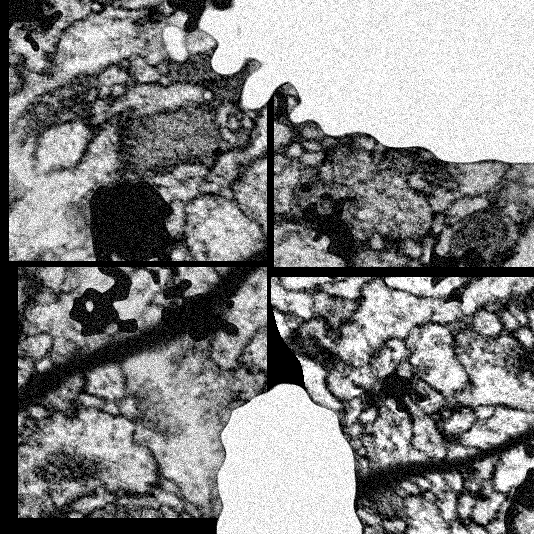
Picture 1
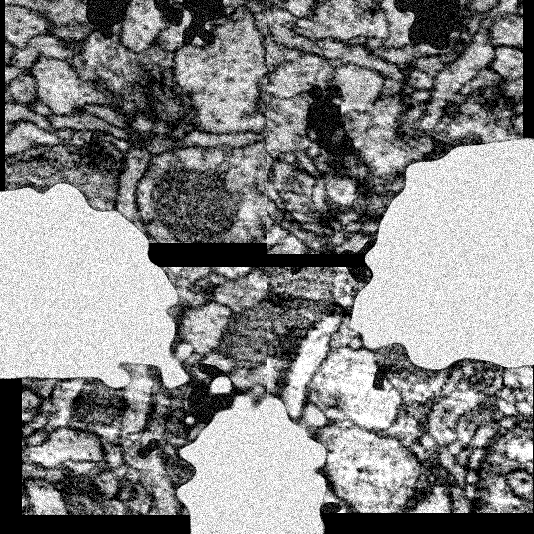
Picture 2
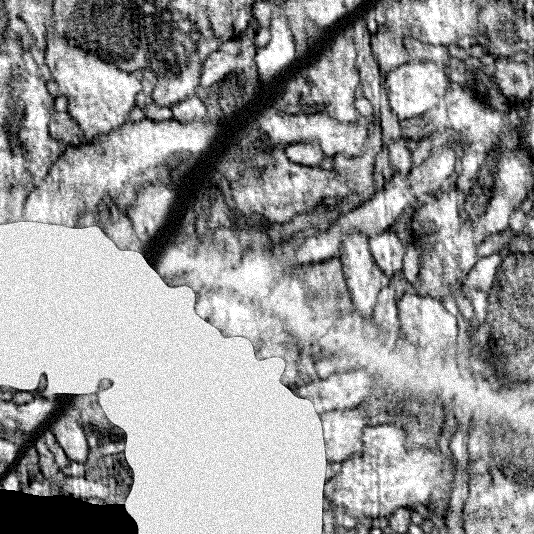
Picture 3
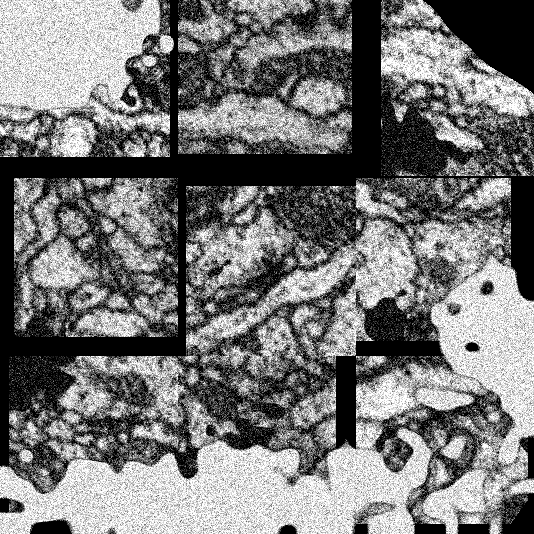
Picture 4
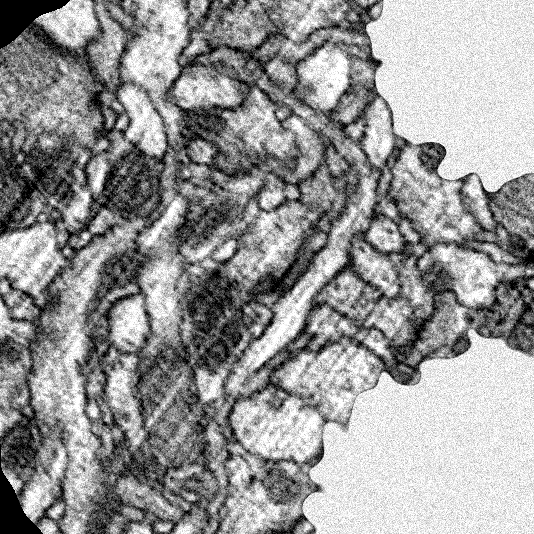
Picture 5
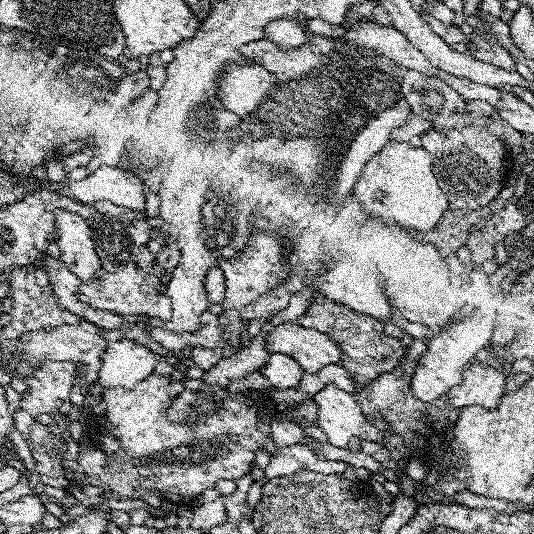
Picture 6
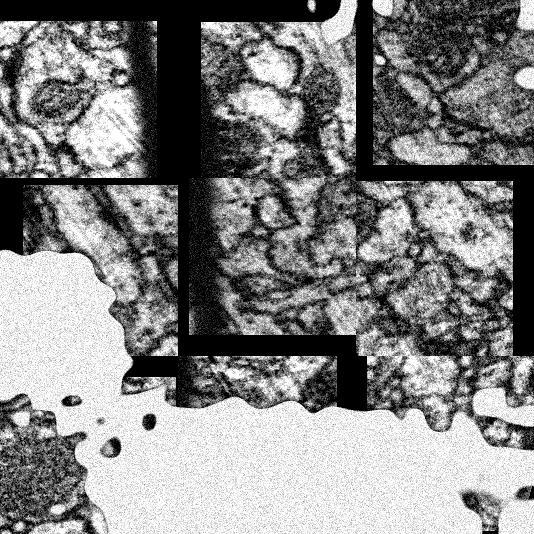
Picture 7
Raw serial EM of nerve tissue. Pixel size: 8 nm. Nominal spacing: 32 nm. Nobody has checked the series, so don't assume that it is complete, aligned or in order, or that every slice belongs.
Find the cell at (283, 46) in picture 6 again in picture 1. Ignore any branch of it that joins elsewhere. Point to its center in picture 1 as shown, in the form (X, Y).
(114, 75)

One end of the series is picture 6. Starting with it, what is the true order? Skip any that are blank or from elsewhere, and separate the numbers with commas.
6, 2, 3, 7, 5, 4, 1

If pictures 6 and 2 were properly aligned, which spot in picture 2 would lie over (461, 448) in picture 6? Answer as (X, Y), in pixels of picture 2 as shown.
(182, 91)

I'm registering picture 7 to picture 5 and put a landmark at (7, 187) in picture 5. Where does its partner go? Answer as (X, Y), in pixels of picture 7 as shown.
(453, 2)

